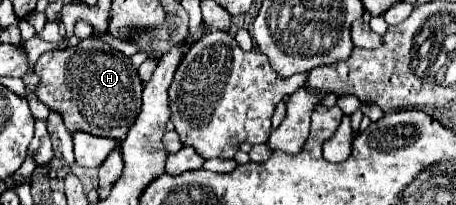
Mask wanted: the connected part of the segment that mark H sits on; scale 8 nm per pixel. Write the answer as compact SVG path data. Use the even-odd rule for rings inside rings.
M95 26L93 36L81 40L75 48L41 54L35 64L35 74L39 76L35 92L45 106L63 114L69 132L81 130L121 142L141 110L143 82L137 68L131 64L131 58L113 50L105 40L99 38L103 32L105 30Z

